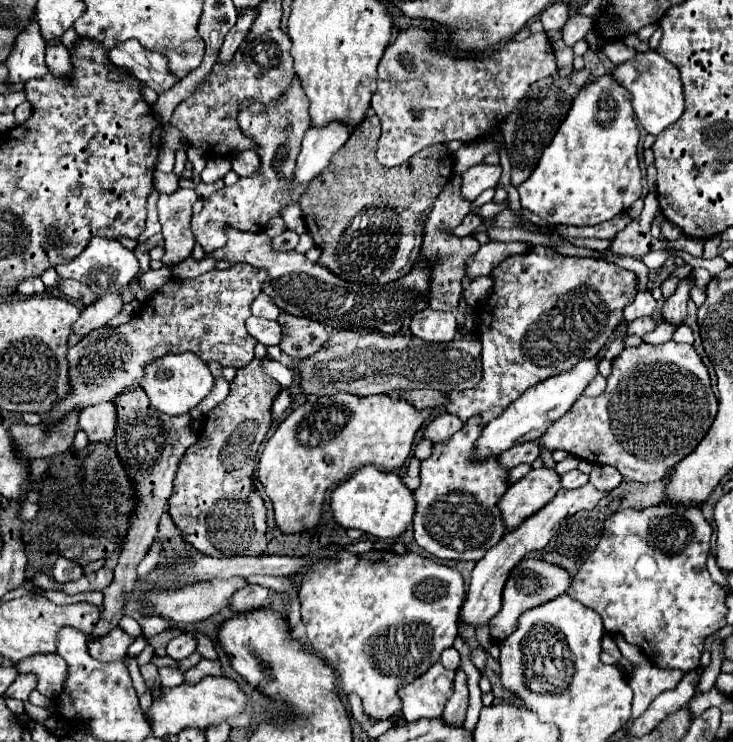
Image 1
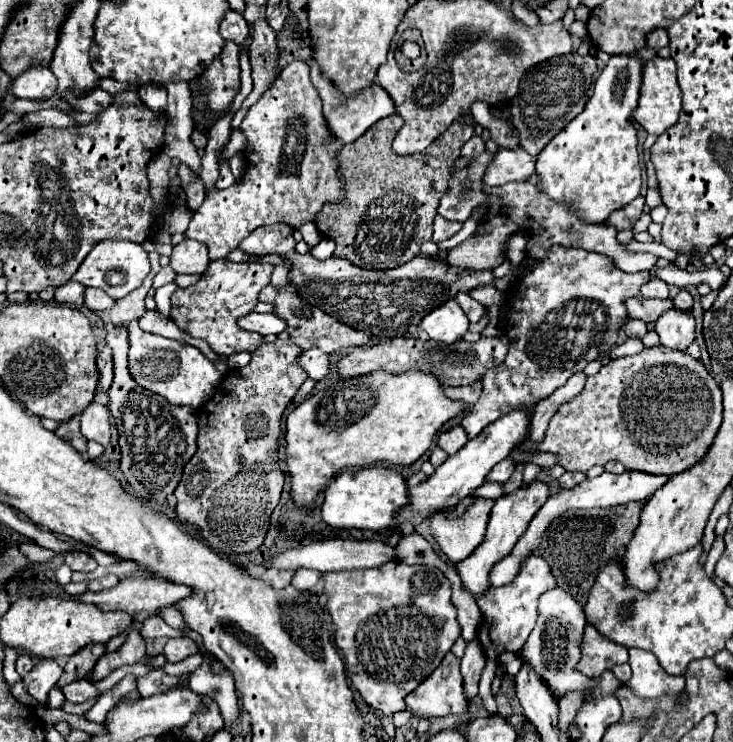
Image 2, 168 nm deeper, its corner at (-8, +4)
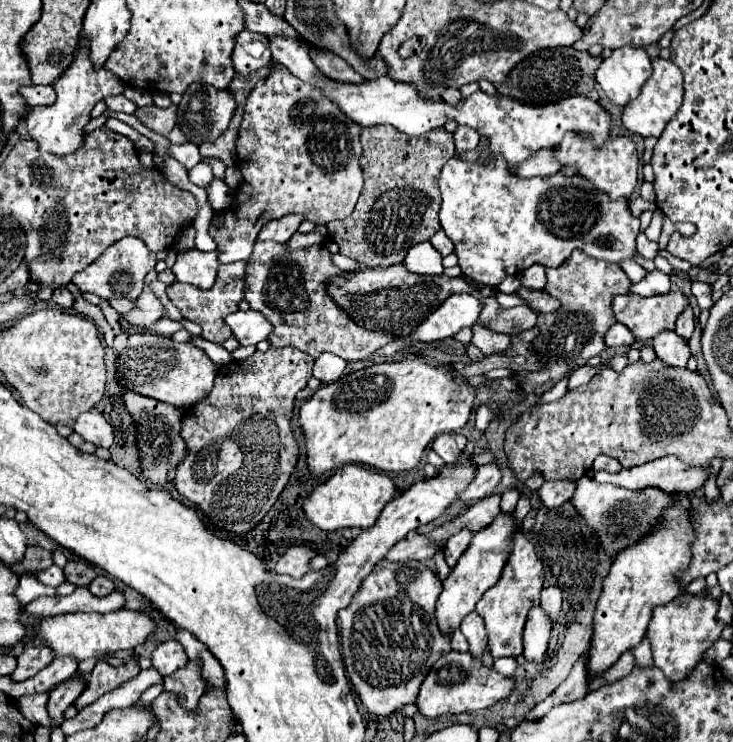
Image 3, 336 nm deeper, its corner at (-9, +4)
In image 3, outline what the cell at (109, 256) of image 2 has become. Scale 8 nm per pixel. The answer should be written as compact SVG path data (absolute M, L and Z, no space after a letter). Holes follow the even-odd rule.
M125 236L123 240L119 240L111 248L107 248L107 252L103 256L99 256L99 260L95 260L95 264L87 266L83 272L77 272L73 276L73 284L81 292L93 292L103 300L111 300L111 298L137 300L137 296L141 294L141 290L145 286L145 276L149 270L155 268L155 264L157 264L155 252L151 252L139 238Z

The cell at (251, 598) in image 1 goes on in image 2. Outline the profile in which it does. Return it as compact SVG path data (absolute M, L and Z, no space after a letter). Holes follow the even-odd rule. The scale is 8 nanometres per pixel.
M266 570L262 576L260 576L260 580L264 580L266 584L270 584L270 586L274 586L274 588L286 588L288 584L290 584L290 580L292 580L292 574L294 572L286 572L286 570Z

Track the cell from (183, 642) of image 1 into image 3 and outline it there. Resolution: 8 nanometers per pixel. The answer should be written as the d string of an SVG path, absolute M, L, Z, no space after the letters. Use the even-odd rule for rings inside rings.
M169 640L169 642L163 642L155 648L155 652L151 654L151 662L153 662L153 668L161 674L161 676L167 676L179 668L183 668L183 664L187 664L187 654L183 650L183 646L177 642L177 640Z

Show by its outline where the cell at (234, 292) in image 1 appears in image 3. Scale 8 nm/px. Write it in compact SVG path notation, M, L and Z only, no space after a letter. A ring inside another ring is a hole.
M245 262L221 264L217 282L211 290L203 292L201 288L191 288L189 284L183 284L183 282L173 282L171 286L167 286L167 296L179 308L183 318L187 318L203 328L201 338L221 344L223 340L227 340L231 336L231 330L227 330L227 324L223 324L223 316L235 312L237 304L243 300L243 272L245 272Z

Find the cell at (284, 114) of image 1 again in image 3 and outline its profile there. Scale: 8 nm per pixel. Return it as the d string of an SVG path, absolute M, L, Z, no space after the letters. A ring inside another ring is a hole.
M273 64L265 80L257 82L249 92L243 108L243 120L239 126L237 138L237 158L235 164L241 168L243 182L235 194L235 208L225 210L223 228L209 228L209 234L221 250L219 262L231 264L237 260L247 260L251 248L257 240L259 228L269 220L287 216L287 214L305 214L307 220L315 224L327 224L331 220L343 220L349 216L357 204L357 198L363 188L363 170L361 170L361 126L355 124L347 114L339 110L329 98L323 96L323 90L315 84L303 82L283 64Z

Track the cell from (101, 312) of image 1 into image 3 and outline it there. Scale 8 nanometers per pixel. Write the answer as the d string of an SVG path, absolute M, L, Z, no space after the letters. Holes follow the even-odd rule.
M151 270L151 272L147 274L147 288L143 288L139 300L135 302L135 308L133 308L129 314L125 314L127 320L131 320L131 324L151 326L151 324L155 324L157 320L161 320L161 318L165 316L165 308L163 308L163 304L159 302L157 294L155 294L153 288L151 288L151 282L153 282L155 278L157 278L157 272Z

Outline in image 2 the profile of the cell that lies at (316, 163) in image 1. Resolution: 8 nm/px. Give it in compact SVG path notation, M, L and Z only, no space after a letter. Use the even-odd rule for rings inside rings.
M308 58L308 64L310 64L312 84L316 86L320 98L322 98L322 104L324 104L324 118L326 118L328 130L342 144L348 144L348 142L354 142L356 138L360 138L378 118L386 118L390 114L396 114L394 102L390 100L386 90L382 90L380 84L372 84L370 88L366 88L366 92L362 92L362 96L354 96L354 100L342 100L342 96L340 98L334 96L334 88L330 88L330 82L322 80L322 76L318 76L318 68L314 68L314 60Z

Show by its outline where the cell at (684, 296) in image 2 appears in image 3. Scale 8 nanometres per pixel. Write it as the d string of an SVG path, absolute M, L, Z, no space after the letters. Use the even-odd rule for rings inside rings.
M689 306L687 312L683 312L683 316L679 316L675 332L677 332L683 340L689 340L691 334L693 334L693 328L695 328L695 322L693 322L693 310L691 310L691 306Z

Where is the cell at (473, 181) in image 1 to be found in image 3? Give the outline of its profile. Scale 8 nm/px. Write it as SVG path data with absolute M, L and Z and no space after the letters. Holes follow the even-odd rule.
M545 148L535 152L535 156L531 156L531 160L525 160L519 166L519 172L513 172L519 178L533 178L533 176L551 176L557 174L563 168L563 164L559 160L555 160L553 156L553 148Z

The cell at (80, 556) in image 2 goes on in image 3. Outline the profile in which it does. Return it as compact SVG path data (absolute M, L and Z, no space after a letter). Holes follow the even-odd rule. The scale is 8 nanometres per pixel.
M69 560L67 566L63 568L63 572L65 572L65 580L75 586L89 586L97 576L93 566L89 566L85 562L77 562L77 560Z

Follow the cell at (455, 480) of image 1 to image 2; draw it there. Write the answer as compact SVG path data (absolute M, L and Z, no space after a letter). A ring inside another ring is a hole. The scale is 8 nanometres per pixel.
M474 494L462 498L458 504L450 506L450 508L442 508L440 512L432 512L430 514L430 528L432 528L432 536L436 538L440 550L448 556L450 562L460 562L464 558L468 558L474 548L478 548L486 536L486 526L490 520L490 510L494 506L494 500L490 498L476 498Z

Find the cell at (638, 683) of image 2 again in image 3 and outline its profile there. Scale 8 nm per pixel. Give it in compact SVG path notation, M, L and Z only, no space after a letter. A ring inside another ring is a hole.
M643 638L639 646L633 648L633 656L637 660L637 666L651 666L653 664L653 658L651 658L651 648L649 648L649 640Z

